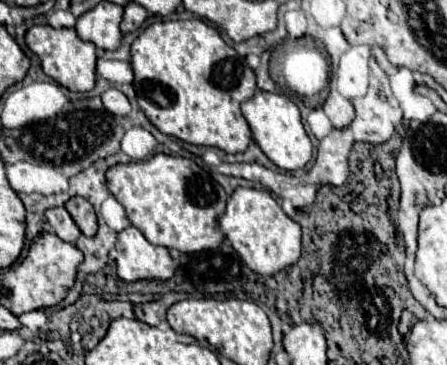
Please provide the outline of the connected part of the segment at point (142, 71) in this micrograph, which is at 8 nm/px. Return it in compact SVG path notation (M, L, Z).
M197 18L155 22L149 28L145 28L139 34L139 38L133 42L131 66L135 72L133 86L137 90L139 108L159 132L167 136L175 136L189 144L215 146L227 154L237 154L247 150L247 146L251 144L251 128L245 116L241 114L239 104L255 94L257 82L253 70L231 46L225 44L217 28Z

